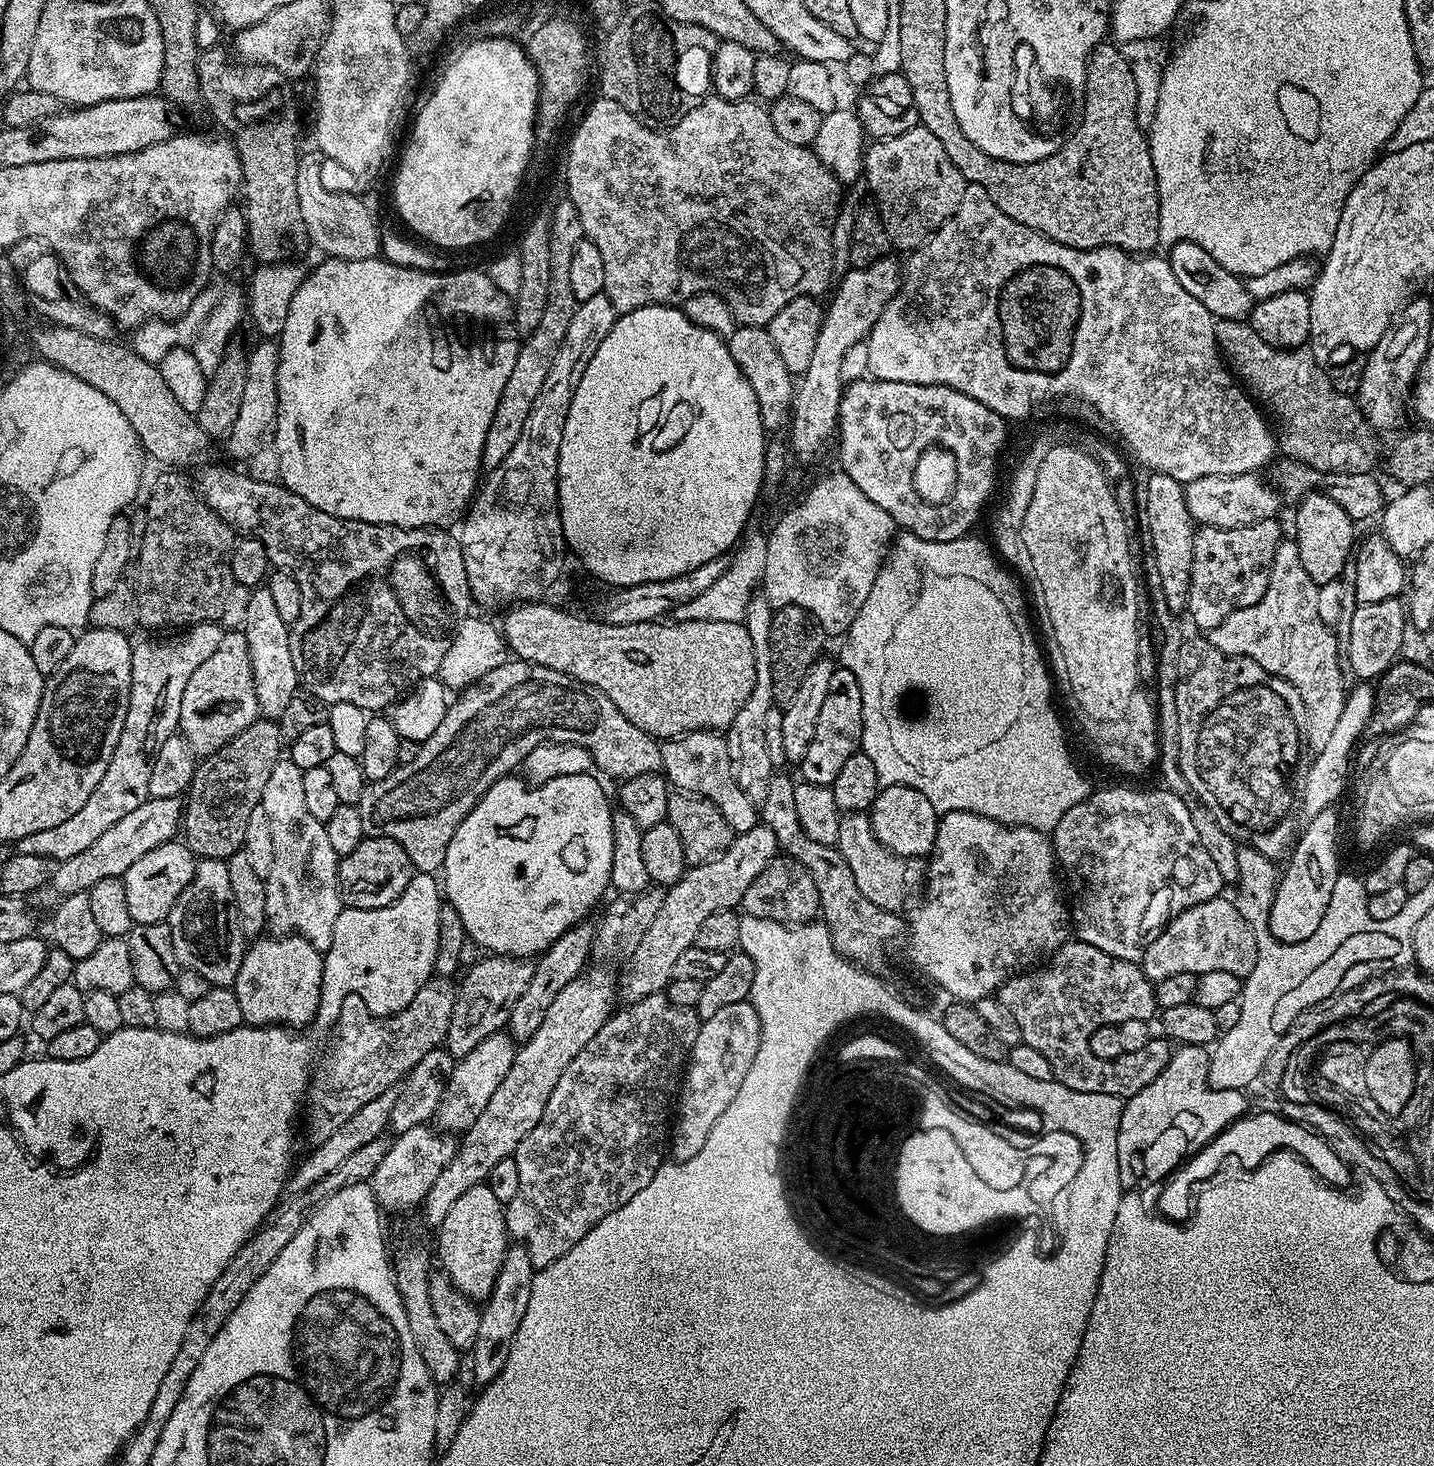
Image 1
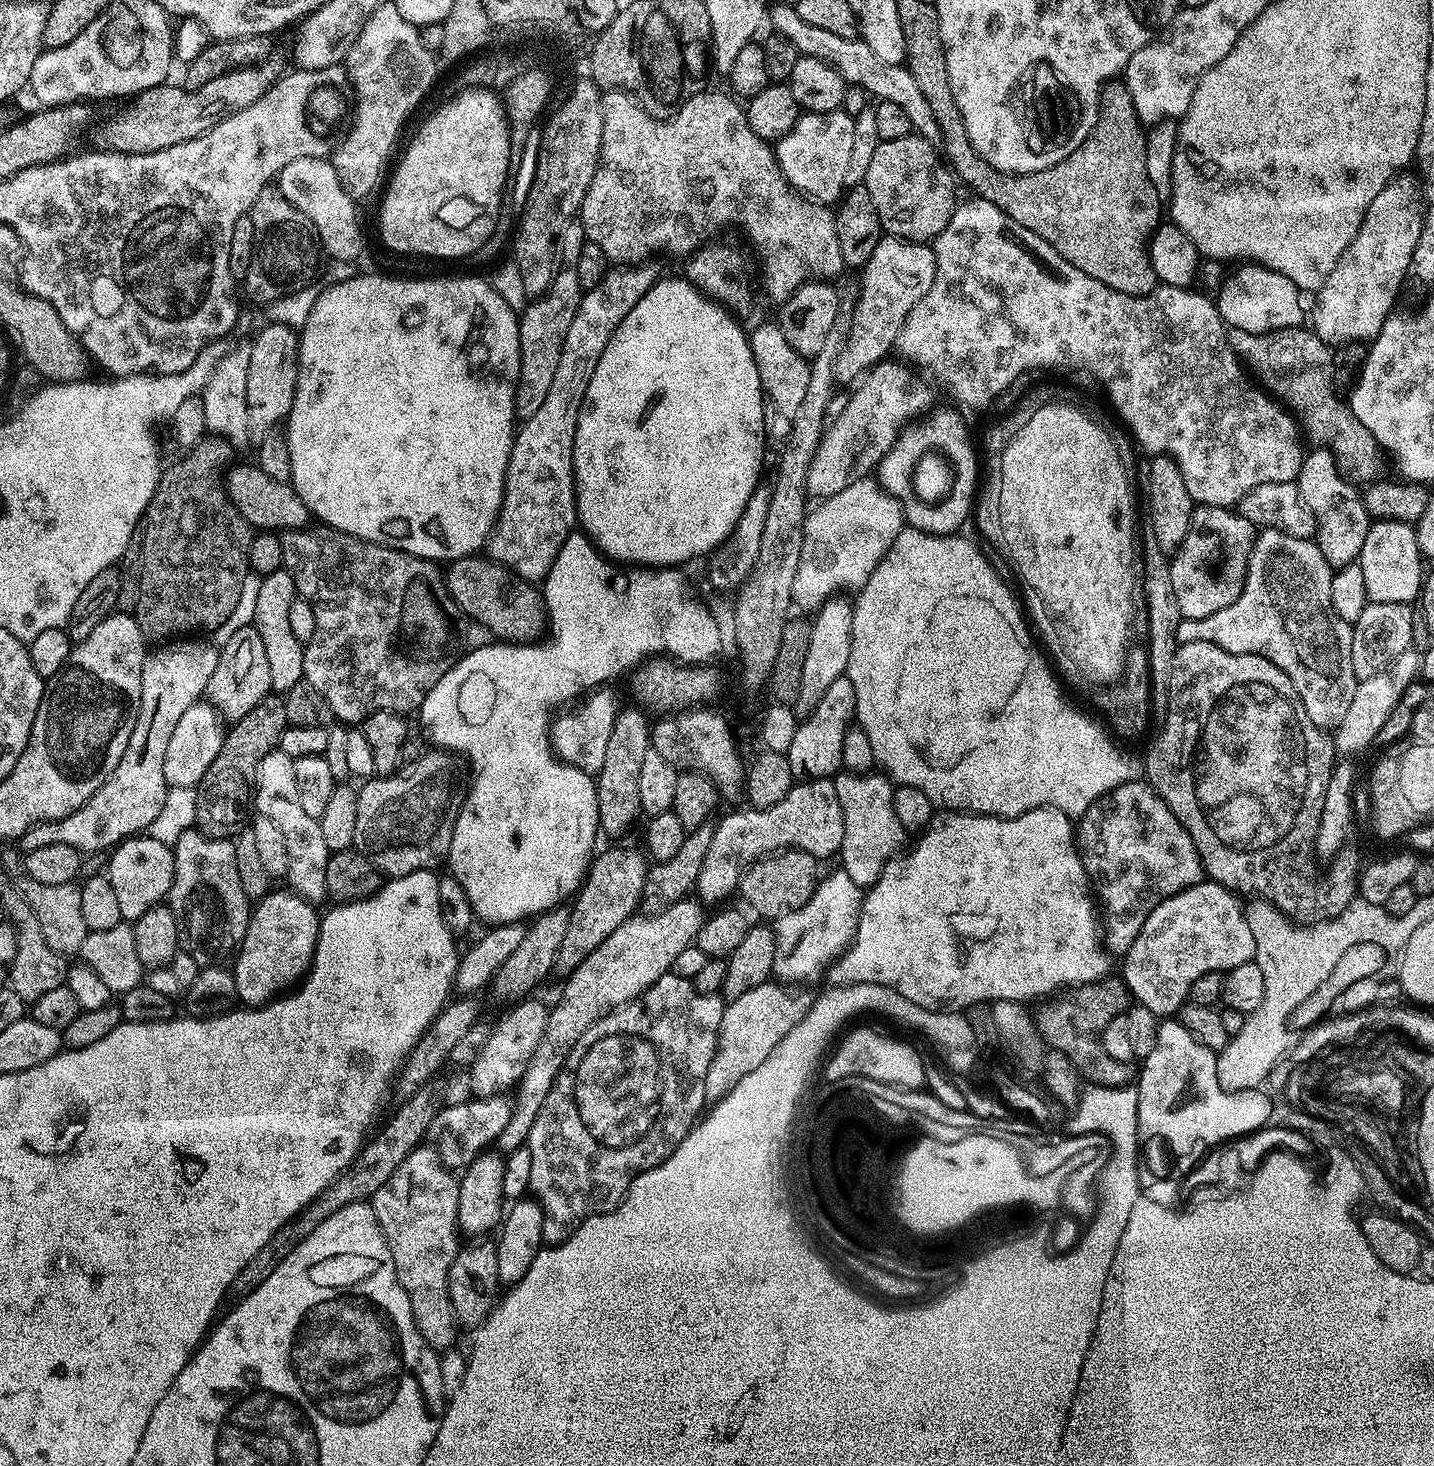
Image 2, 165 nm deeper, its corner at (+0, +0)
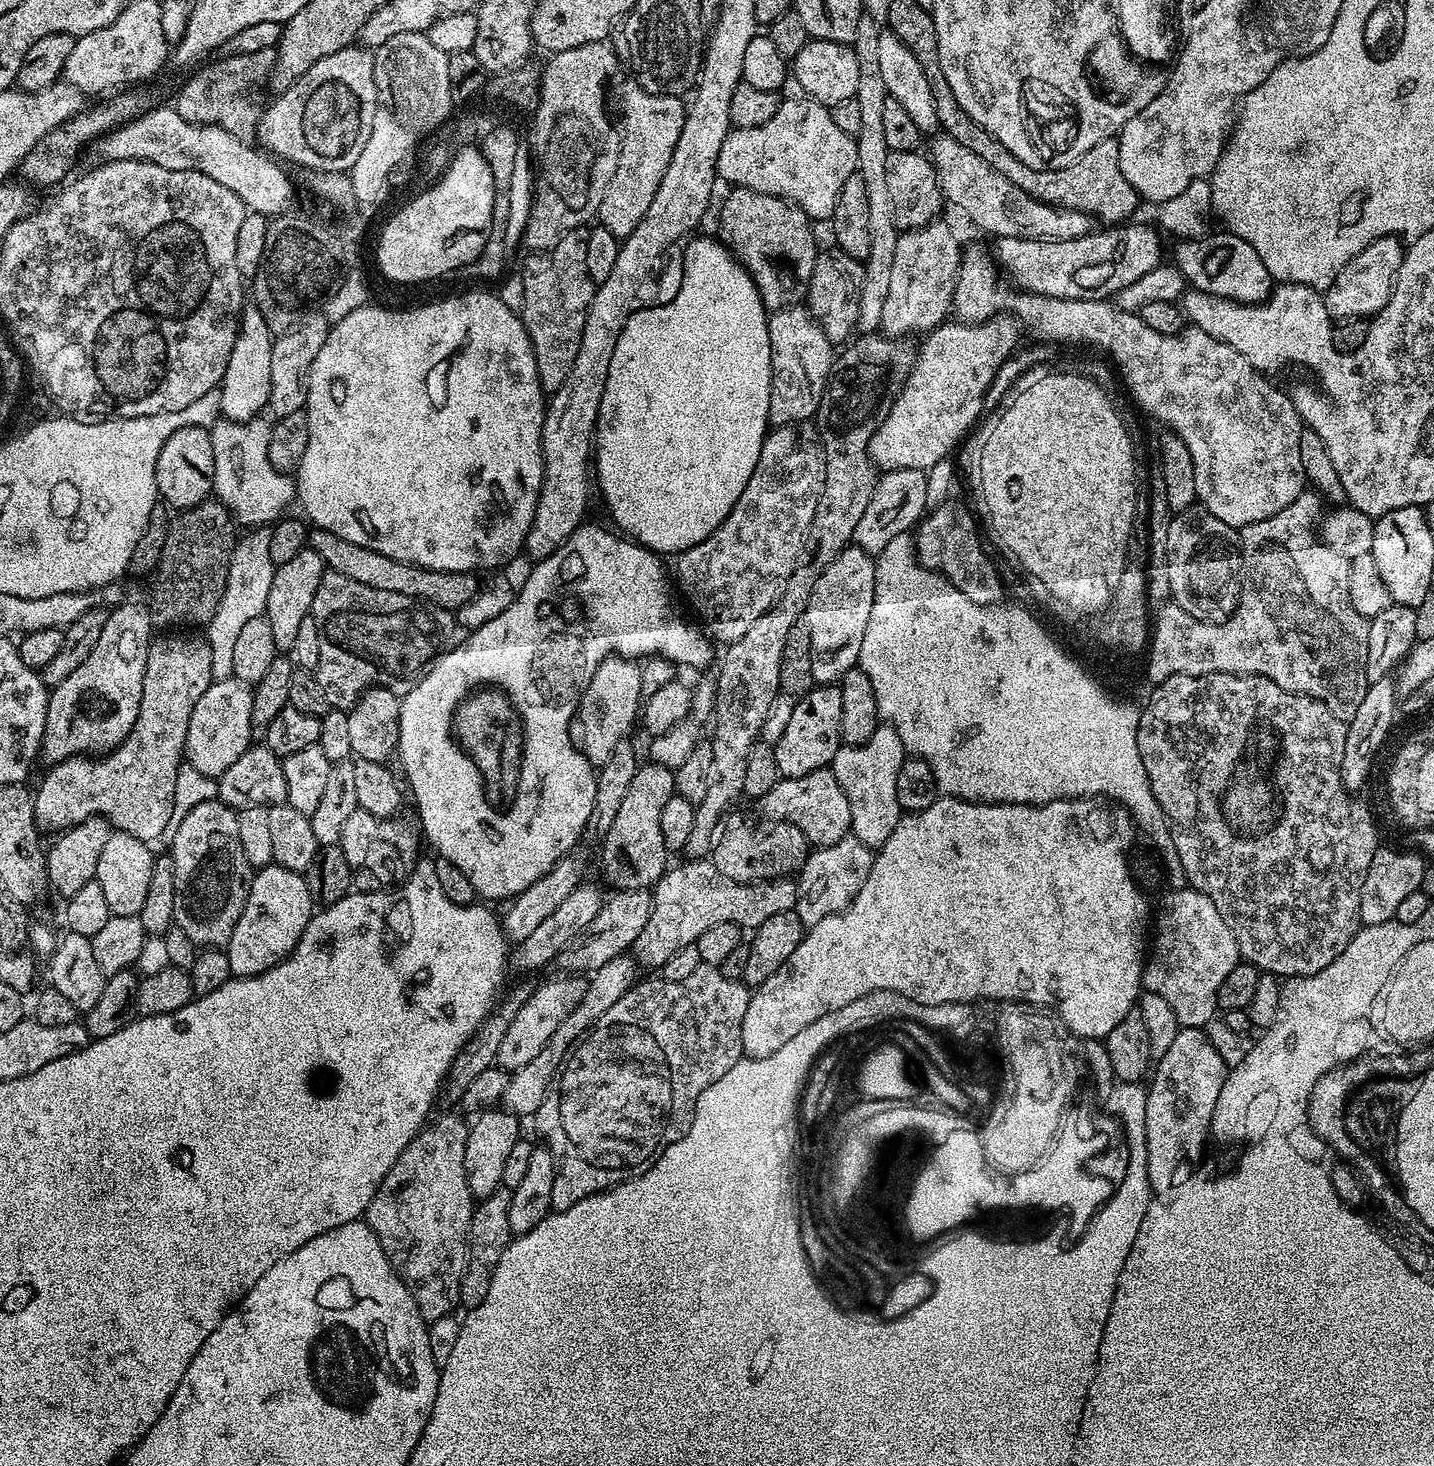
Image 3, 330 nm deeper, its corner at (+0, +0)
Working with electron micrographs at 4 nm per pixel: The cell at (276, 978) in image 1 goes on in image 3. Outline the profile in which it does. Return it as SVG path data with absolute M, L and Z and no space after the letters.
M275 862L259 869L248 885L246 906L226 946L232 976L257 976L287 960L296 951L298 938L302 938L302 930L306 930L313 915L308 882L301 873L286 870Z

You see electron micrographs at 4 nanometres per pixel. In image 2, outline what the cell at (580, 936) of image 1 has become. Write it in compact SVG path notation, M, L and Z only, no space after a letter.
M608 848L589 863L584 883L580 885L570 904L570 926L556 955L557 973L574 971L584 961L586 954L594 954L594 950L602 946L602 942L606 942L606 938L610 938L610 934L614 934L614 930L622 926L622 922L637 915L639 908L636 907L644 896L644 888L649 887L650 867L649 857L637 848Z

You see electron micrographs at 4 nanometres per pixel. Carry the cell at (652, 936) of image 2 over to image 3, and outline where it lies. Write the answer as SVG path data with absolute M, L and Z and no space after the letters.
M692 858L684 863L688 864L680 864L677 868L675 866L669 867L665 871L664 877L651 889L652 913L650 914L650 922L646 922L646 930L642 930L642 934L638 934L634 945L635 959L643 967L645 964L652 970L659 970L666 962L666 958L670 958L670 954L682 950L682 946L695 944L700 935L705 934L706 930L718 923L734 923L740 925L744 930L754 930L758 926L762 926L762 922L766 922L766 918L774 918L774 914L791 912L796 907L798 884L795 879L781 878L771 882L739 884L718 874L711 859Z

